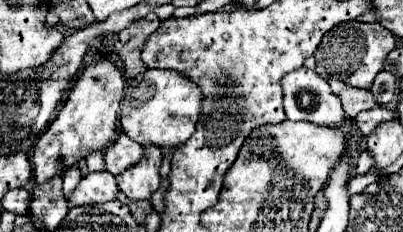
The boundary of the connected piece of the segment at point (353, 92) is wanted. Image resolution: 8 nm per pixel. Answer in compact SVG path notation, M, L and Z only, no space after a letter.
M344 86L344 90L340 92L340 100L342 100L342 108L344 112L354 118L358 112L362 110L370 110L376 108L378 104L372 100L372 92L364 92L360 88L352 88L352 86Z

